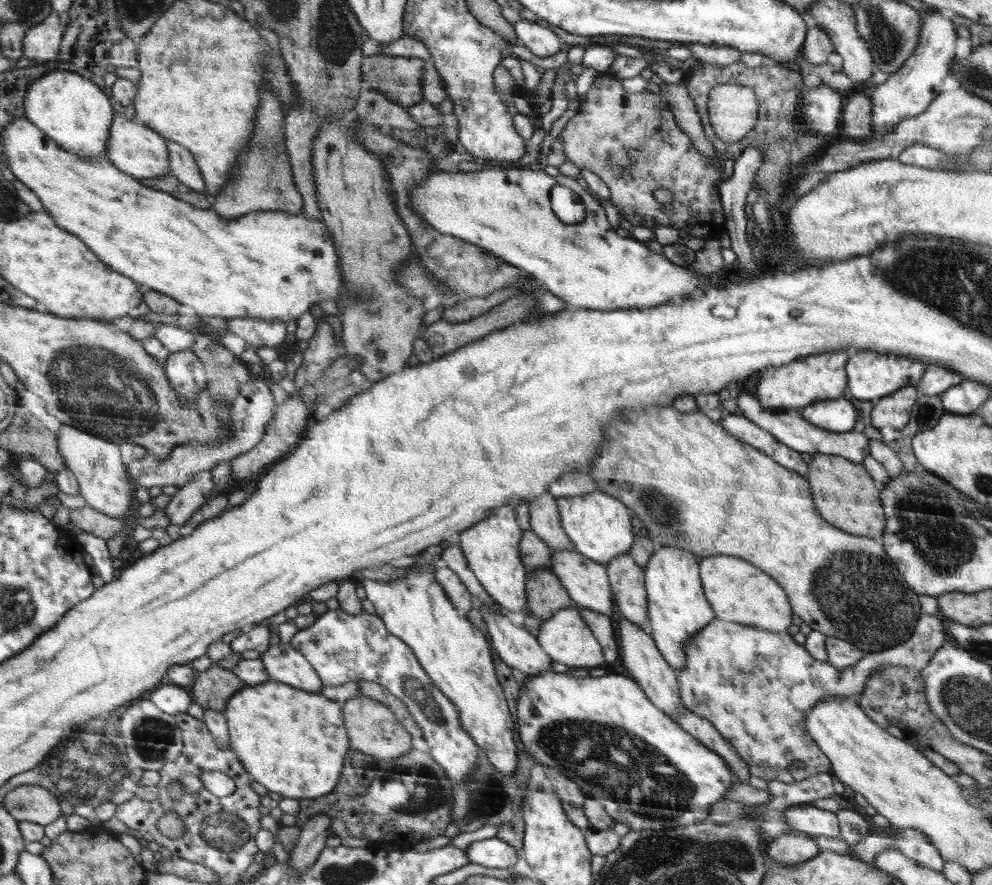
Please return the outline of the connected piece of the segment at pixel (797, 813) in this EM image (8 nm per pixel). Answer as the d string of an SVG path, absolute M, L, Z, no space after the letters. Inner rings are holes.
M811 804L796 805L783 811L788 827L806 835L840 837L838 816L828 810L819 810Z

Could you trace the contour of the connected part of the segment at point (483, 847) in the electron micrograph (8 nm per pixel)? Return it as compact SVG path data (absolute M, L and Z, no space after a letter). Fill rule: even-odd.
M488 838L474 842L465 850L468 864L478 864L486 868L514 867L517 862L516 849L498 838Z

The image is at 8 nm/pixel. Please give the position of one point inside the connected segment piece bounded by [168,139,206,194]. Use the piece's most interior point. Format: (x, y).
(183, 166)

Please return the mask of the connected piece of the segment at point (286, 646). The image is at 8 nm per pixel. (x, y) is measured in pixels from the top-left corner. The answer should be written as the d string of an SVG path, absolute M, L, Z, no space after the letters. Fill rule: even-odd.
M281 642L268 647L261 654L263 665L270 674L270 680L278 681L306 692L321 693L323 681L307 657L292 648L290 643Z

